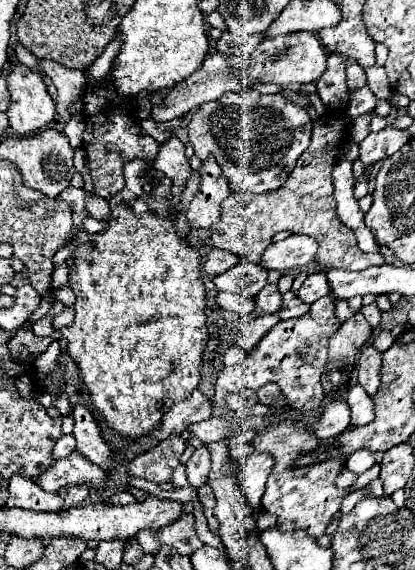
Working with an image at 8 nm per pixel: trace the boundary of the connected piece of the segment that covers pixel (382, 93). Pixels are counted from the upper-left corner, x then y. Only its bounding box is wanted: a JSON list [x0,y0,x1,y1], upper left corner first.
[366,67,392,101]

